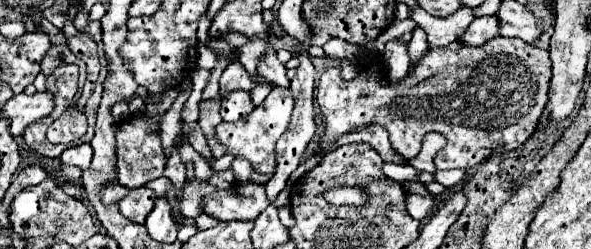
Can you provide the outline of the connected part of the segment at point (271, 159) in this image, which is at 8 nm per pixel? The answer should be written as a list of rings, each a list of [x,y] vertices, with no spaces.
[[[273,87],[267,99],[255,107],[249,115],[241,117],[235,123],[219,123],[217,127],[217,137],[219,141],[229,149],[229,153],[241,155],[251,161],[253,169],[259,173],[275,173],[275,143],[287,129],[293,113],[293,97],[289,89],[283,87]]]

